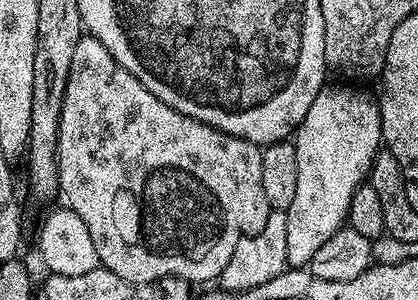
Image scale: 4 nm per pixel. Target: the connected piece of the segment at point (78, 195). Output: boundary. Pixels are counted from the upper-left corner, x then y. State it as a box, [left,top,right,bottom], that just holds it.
[56,34,273,284]

